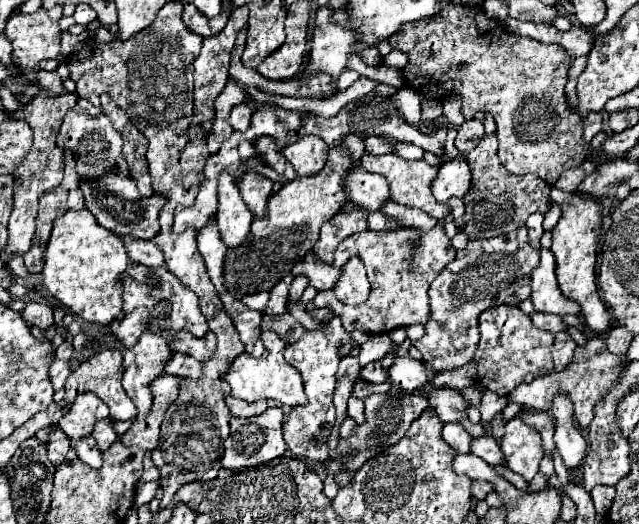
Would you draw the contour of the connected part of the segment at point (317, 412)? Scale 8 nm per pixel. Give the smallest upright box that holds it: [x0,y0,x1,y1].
[284,318,352,462]

